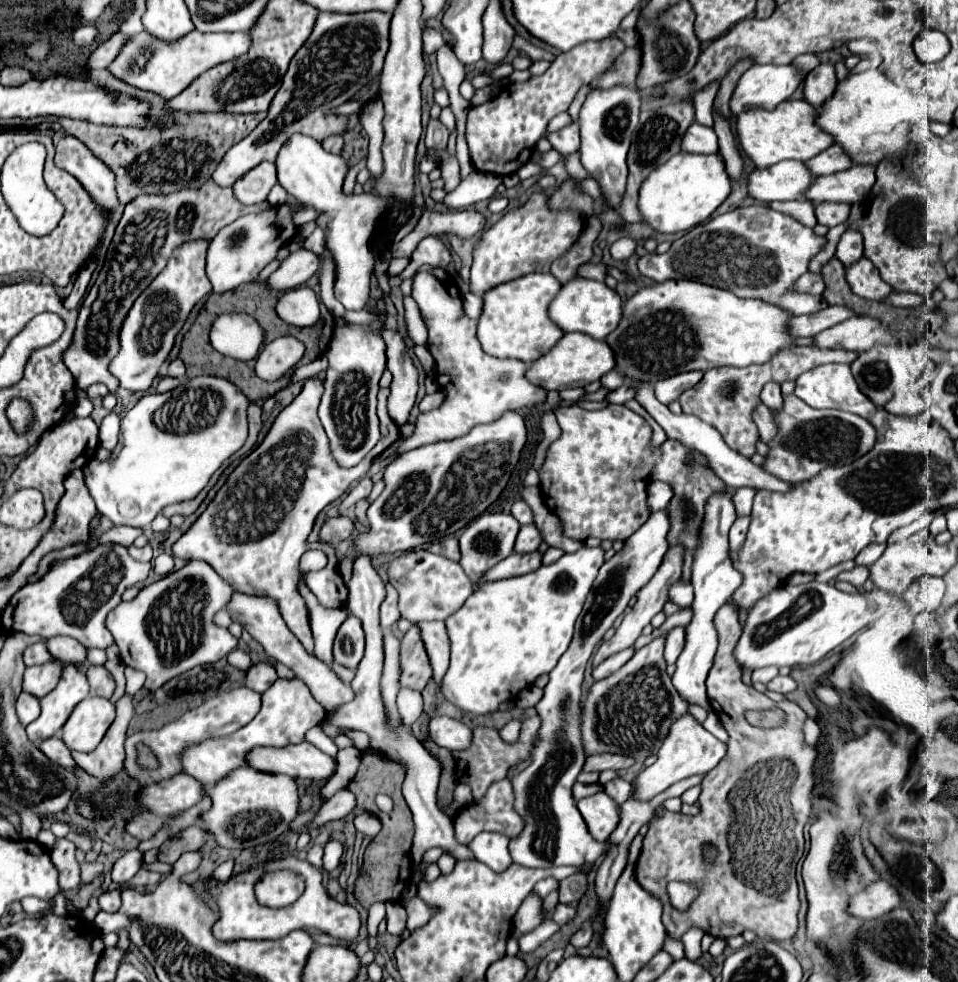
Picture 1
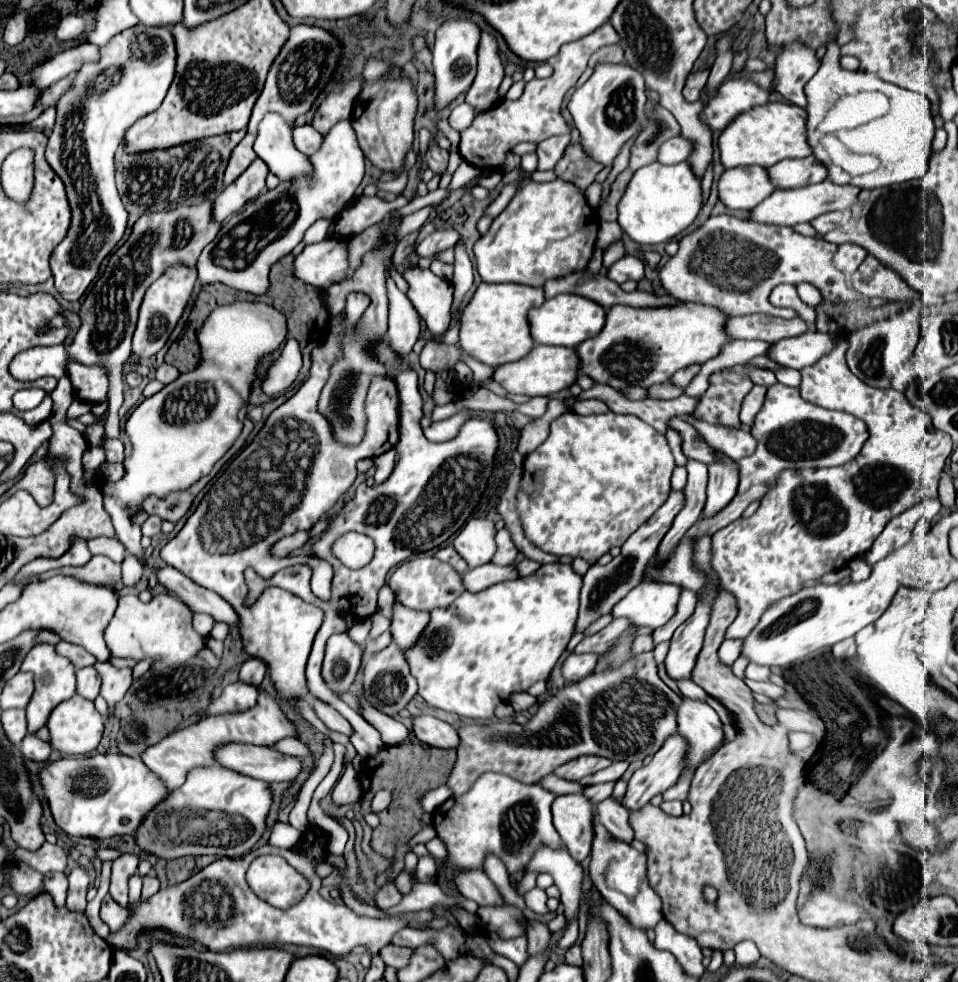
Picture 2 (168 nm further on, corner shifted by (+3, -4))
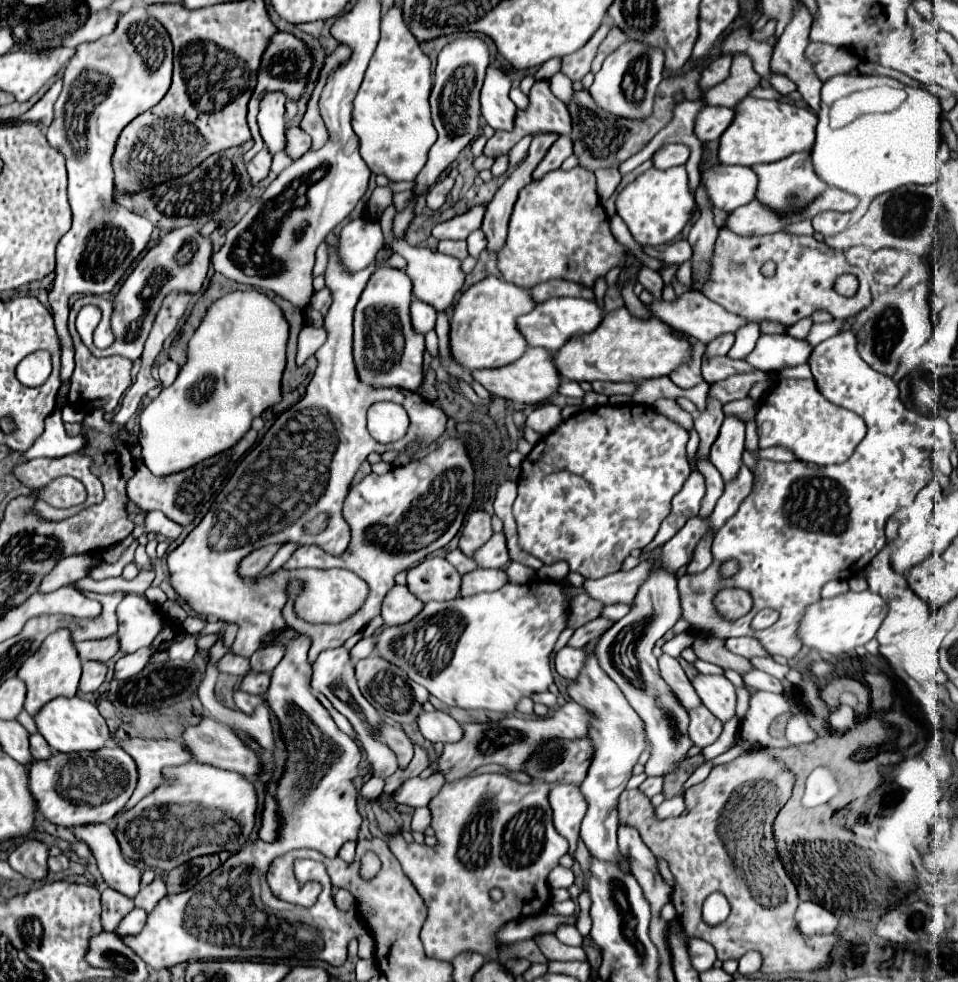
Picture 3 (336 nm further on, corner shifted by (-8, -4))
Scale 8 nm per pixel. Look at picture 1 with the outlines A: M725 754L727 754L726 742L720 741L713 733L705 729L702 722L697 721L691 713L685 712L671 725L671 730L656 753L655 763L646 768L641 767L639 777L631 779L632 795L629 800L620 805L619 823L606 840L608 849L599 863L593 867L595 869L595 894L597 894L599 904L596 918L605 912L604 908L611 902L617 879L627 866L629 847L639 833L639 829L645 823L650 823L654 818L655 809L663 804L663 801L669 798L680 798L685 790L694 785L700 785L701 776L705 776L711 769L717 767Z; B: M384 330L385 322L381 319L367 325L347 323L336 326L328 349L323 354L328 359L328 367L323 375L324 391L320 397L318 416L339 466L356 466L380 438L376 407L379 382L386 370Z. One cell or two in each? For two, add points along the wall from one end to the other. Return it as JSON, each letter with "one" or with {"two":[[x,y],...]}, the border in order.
{"A":{"two":[[700,776],[694,775],[675,781],[647,800],[640,799],[632,794]]},"B":"one"}

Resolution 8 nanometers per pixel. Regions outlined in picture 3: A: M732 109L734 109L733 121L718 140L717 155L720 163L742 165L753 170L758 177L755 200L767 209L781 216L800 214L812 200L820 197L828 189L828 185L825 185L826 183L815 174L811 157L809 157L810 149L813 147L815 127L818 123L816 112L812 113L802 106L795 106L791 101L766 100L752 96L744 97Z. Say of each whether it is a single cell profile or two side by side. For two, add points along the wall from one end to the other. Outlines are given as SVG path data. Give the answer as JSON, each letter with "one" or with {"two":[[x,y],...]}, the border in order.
{"A":{"two":[[808,152],[806,150],[792,152],[779,160],[754,164],[750,168]]}}

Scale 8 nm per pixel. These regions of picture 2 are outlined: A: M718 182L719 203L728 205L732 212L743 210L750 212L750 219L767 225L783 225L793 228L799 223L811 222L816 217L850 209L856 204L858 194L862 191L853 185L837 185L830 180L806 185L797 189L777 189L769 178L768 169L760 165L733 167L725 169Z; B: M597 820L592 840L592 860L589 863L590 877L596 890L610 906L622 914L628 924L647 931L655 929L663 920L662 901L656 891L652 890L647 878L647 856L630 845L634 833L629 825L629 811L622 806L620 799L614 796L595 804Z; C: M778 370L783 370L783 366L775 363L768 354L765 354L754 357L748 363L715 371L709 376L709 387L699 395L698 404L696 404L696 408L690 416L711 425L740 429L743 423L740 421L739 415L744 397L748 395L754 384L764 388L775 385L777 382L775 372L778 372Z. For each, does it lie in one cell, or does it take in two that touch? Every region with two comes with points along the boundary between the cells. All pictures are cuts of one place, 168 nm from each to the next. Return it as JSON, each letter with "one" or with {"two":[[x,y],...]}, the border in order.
{"A":{"two":[[777,189],[765,197],[751,212]]},"B":{"two":[[596,820],[617,839],[629,844]]},"C":{"two":[[774,372],[769,369],[754,367],[748,373],[755,383]]}}

